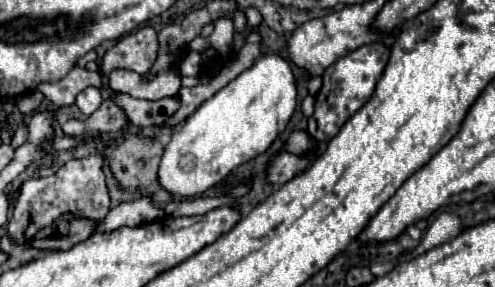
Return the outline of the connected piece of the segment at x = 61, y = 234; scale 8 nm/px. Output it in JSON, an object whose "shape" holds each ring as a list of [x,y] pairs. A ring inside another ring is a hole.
{"shape":[[[62,214],[50,226],[36,232],[30,246],[40,250],[70,250],[72,246],[88,240],[96,232],[98,222],[74,214]]]}

